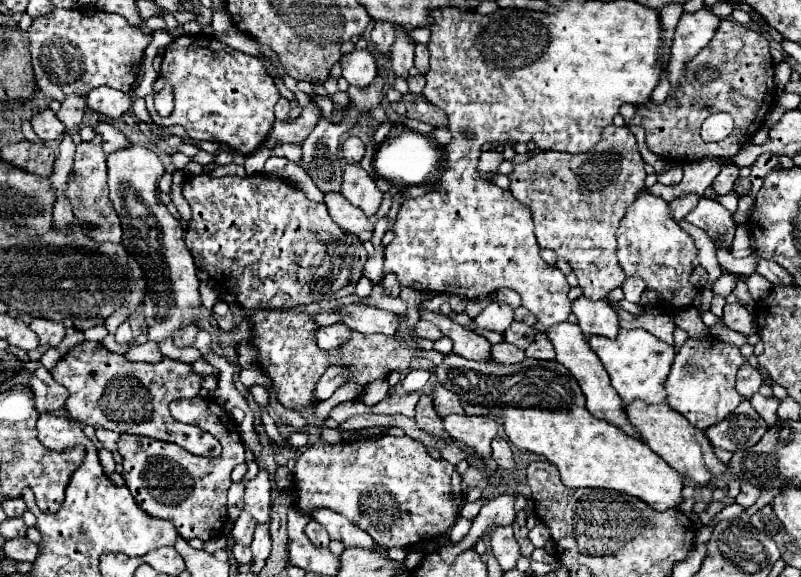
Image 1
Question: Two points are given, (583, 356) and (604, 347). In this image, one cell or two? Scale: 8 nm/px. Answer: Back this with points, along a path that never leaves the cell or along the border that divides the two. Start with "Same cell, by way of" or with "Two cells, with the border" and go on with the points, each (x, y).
Two cells, with the border (587, 335), (589, 347), (601, 360), (614, 390), (620, 395), (623, 405), (625, 405)

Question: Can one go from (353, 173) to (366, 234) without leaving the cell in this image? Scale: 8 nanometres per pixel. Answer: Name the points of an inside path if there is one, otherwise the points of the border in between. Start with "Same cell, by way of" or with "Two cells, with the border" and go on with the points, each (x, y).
Two cells, with the border (340, 193), (342, 193), (354, 206), (361, 208), (364, 211), (364, 214), (366, 214), (366, 216), (369, 218)

